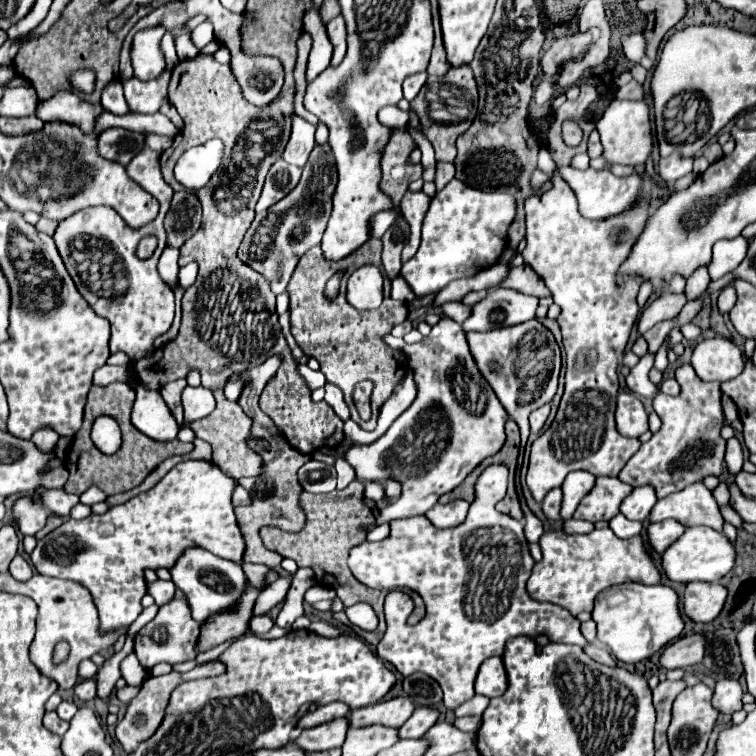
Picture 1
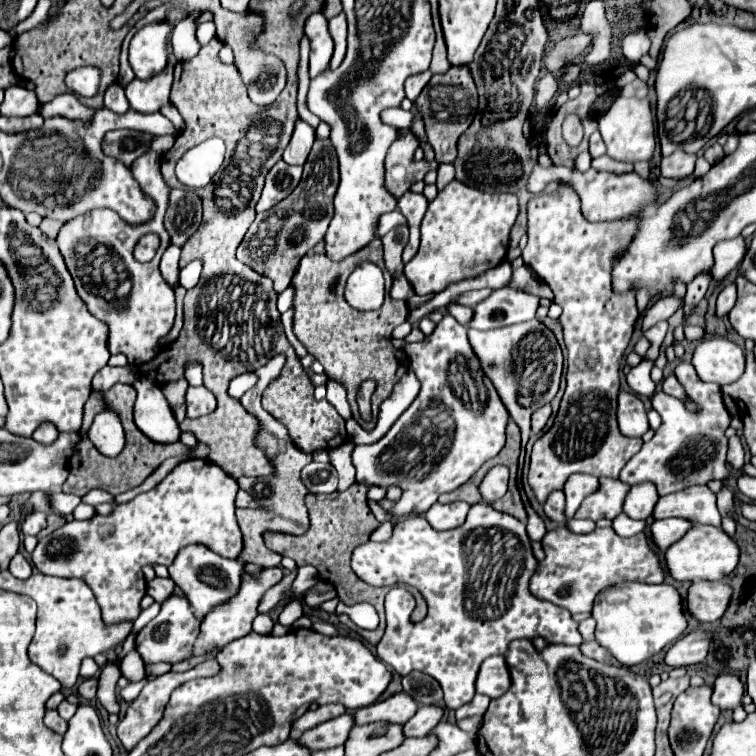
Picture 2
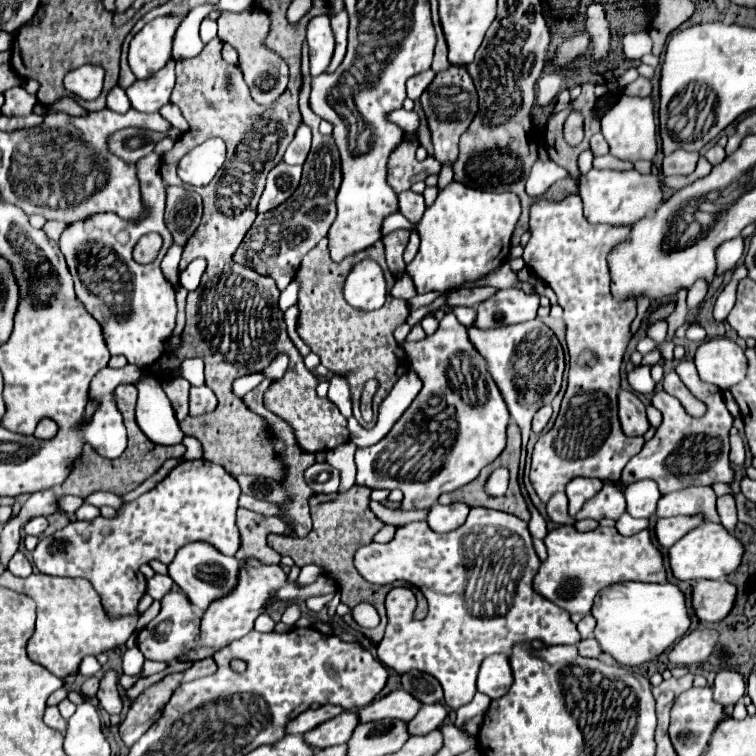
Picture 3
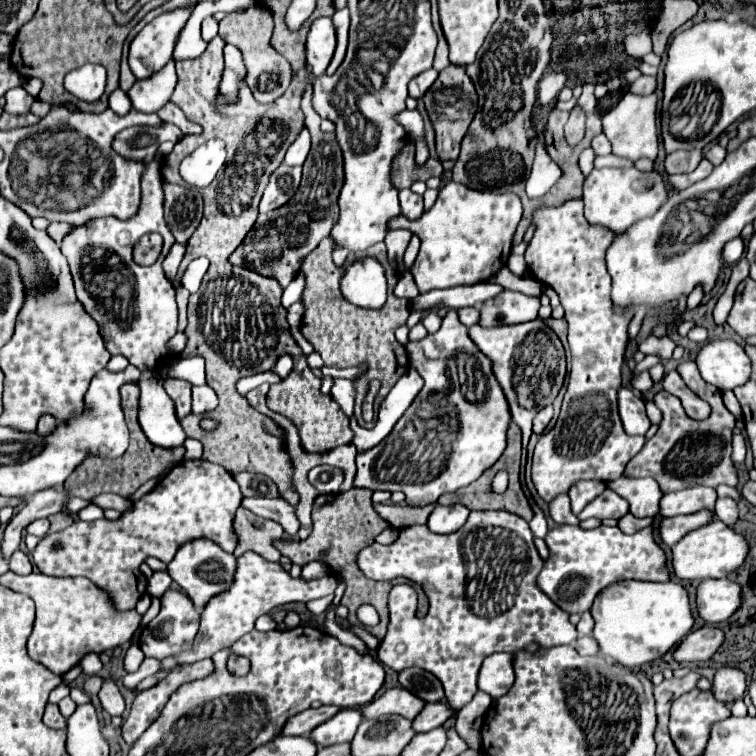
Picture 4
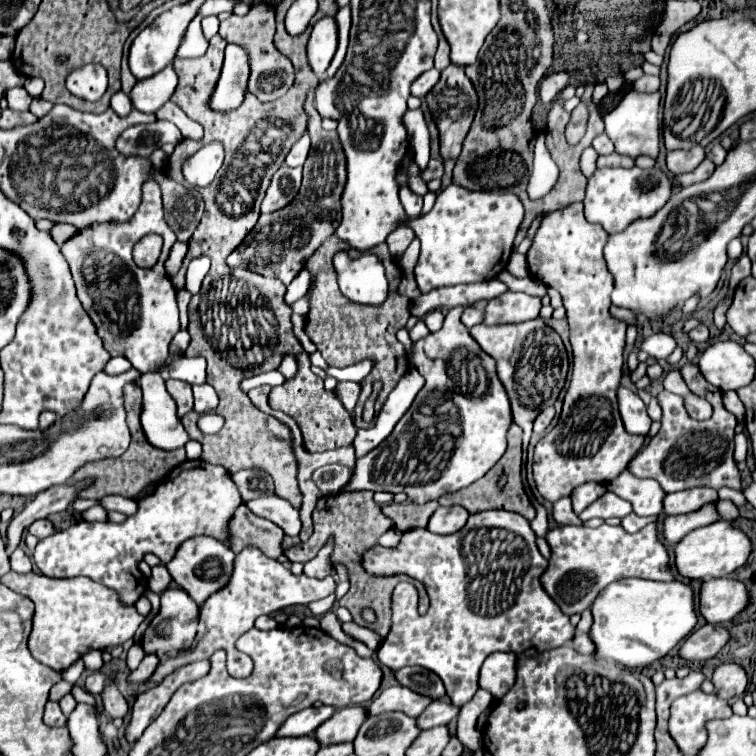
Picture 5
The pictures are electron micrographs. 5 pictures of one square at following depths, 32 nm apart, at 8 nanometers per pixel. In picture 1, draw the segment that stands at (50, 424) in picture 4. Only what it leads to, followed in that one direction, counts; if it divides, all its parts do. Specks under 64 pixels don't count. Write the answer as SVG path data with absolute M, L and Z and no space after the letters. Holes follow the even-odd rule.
M42 428L42 430L38 430L34 436L32 436L32 442L36 444L36 448L40 450L40 452L52 452L52 448L56 446L56 442L58 442L58 438L56 438L56 432L52 432L50 428Z

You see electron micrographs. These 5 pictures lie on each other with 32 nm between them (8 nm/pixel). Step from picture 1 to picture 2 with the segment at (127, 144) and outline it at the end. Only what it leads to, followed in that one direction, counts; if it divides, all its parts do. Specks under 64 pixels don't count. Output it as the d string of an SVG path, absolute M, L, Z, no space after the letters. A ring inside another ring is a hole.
M112 130L102 140L102 152L130 166L136 156L142 156L150 146L150 134L134 130Z

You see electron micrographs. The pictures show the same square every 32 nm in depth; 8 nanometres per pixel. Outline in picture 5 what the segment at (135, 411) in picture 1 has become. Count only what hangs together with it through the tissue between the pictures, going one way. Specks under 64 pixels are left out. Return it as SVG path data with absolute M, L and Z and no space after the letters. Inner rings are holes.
M158 372L142 374L138 380L142 388L142 414L140 424L148 442L162 450L182 448L190 438L176 414L176 404L164 388Z

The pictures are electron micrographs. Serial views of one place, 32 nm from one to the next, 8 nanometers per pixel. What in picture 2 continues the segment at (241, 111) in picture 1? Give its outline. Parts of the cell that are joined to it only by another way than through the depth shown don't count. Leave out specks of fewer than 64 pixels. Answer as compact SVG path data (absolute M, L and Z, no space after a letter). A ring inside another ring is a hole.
M214 38L200 50L198 56L194 56L192 60L178 62L174 68L170 102L182 114L186 127L184 132L178 134L174 146L166 154L162 154L162 176L170 188L180 188L174 176L174 166L186 150L211 137L220 137L226 142L226 146L236 148L236 140L240 140L240 136L244 136L244 132L248 132L248 128L252 128L252 124L256 124L256 120L264 116L264 108L248 100L244 84L240 84L240 76L236 76L236 70L232 66L220 64L218 60L220 48L222 48L220 40Z

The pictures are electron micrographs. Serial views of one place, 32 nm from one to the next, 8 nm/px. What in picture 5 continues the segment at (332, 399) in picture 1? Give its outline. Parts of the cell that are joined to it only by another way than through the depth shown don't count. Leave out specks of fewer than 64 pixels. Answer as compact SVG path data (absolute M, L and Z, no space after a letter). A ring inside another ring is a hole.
M338 382L336 388L334 388L336 396L342 400L342 406L346 408L344 400L358 400L358 394L360 394L360 384L356 382Z

